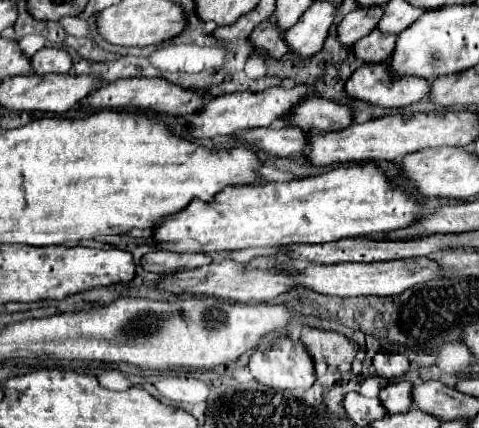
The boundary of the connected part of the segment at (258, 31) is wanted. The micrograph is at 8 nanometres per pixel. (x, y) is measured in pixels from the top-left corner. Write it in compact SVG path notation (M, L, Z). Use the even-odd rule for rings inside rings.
M265 20L265 22L261 22L253 32L251 32L251 36L249 36L249 42L253 44L253 48L255 50L265 50L271 58L283 58L287 52L289 52L289 48L287 48L287 44L283 42L283 38L281 38L281 30L277 30L277 26L271 22L271 20Z

